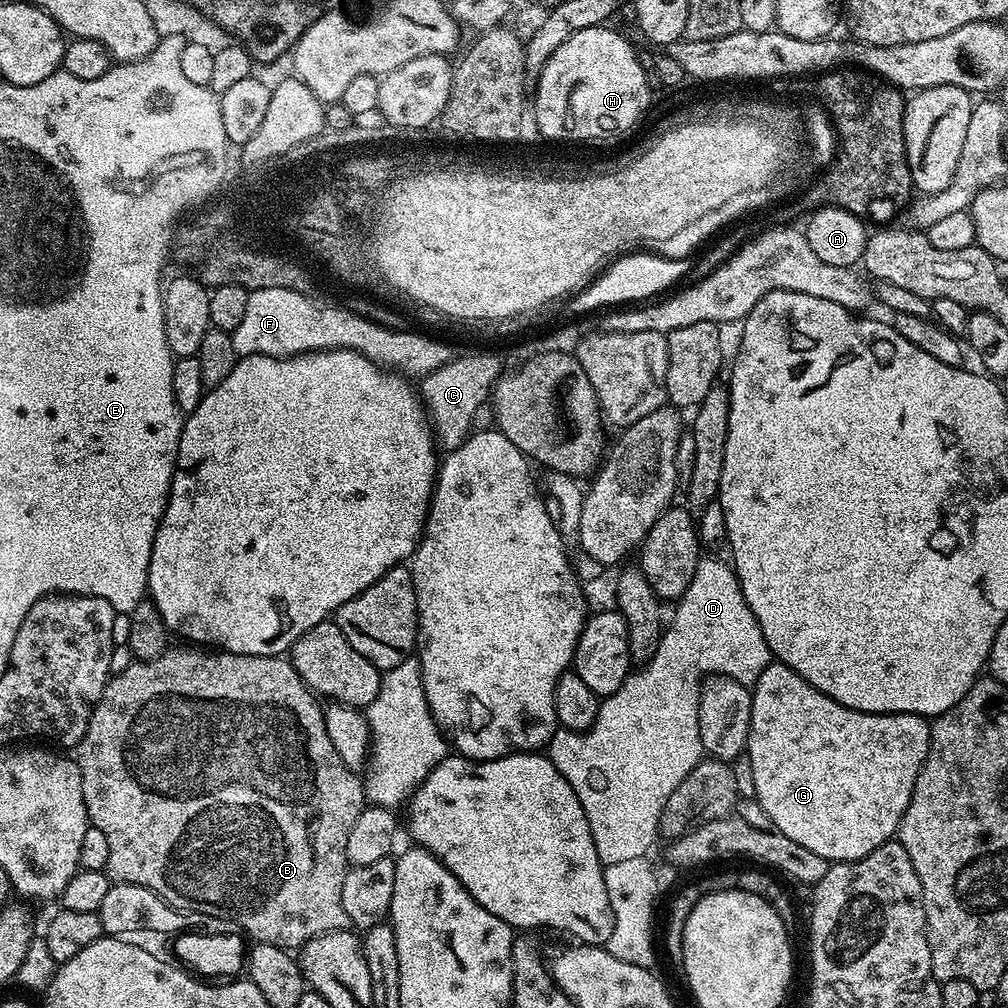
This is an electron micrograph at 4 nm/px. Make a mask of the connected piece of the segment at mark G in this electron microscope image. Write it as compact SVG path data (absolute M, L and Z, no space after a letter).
M779 662L766 665L751 689L751 694L752 717L746 755L750 758L750 766L754 770L755 803L764 811L767 823L771 827L777 832L786 834L786 838L794 838L798 846L806 846L806 850L814 850L814 854L822 854L822 858L826 858L829 862L857 860L897 835L900 819L904 816L906 806L912 797L914 782L924 765L928 746L932 743L930 724L925 717L915 716L909 712L859 712L847 708L834 698L822 694L814 686L810 686L810 682L803 680L793 668Z

